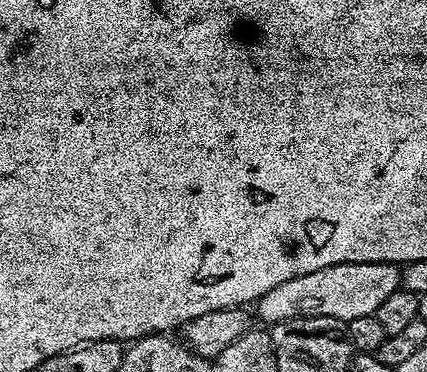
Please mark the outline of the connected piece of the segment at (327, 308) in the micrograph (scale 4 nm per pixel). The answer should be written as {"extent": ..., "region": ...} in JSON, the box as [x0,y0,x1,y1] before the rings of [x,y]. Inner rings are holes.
{"extent":[256,263,400,326],"region":[[[344,263],[312,271],[308,275],[296,275],[288,283],[276,283],[256,303],[258,317],[267,326],[282,321],[297,321],[303,317],[329,317],[334,323],[348,323],[352,319],[373,317],[380,303],[388,299],[400,287],[400,269],[388,263]]]}

